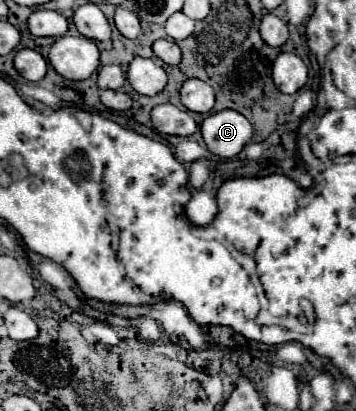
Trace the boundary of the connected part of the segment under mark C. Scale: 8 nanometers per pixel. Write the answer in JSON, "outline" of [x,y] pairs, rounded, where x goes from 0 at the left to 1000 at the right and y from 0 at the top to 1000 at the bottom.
{"outline":[[[624,268],[590,277],[567,297],[562,321],[596,375],[624,384],[652,384],[702,345],[708,302],[674,273]]]}

